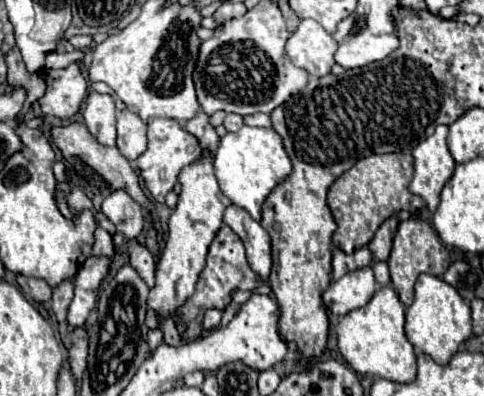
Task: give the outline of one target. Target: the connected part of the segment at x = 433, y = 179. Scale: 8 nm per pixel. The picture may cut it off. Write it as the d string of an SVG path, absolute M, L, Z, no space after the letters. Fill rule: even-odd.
M437 126L433 136L421 142L413 150L415 174L409 184L409 192L421 196L427 202L429 212L439 206L439 194L455 170L455 160L447 150L447 126Z

